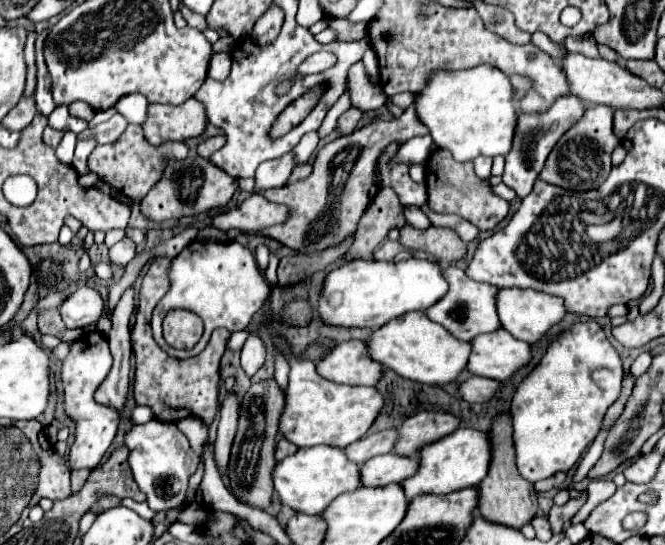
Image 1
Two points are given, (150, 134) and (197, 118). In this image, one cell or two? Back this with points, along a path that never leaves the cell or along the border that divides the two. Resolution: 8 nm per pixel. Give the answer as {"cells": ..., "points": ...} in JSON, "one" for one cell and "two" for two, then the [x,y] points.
{"cells":"one","points":[[160,119]]}

